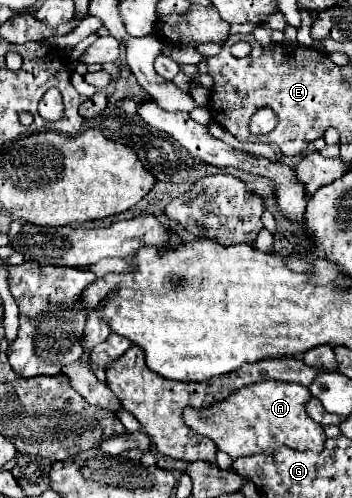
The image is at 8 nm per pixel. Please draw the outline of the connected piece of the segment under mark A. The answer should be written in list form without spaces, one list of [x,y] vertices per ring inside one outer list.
[[[260,381],[260,383],[252,383],[246,387],[240,387],[238,393],[234,391],[230,397],[226,397],[220,403],[214,403],[210,407],[186,407],[182,417],[184,423],[194,431],[200,433],[208,439],[212,439],[216,443],[216,447],[224,453],[228,453],[232,459],[242,457],[242,455],[256,455],[256,453],[268,453],[270,451],[270,443],[274,439],[280,441],[280,445],[296,449],[296,451],[322,451],[322,443],[326,441],[324,429],[322,425],[314,423],[304,409],[306,397],[310,397],[310,391],[302,385],[296,383],[278,383],[278,381]]]

